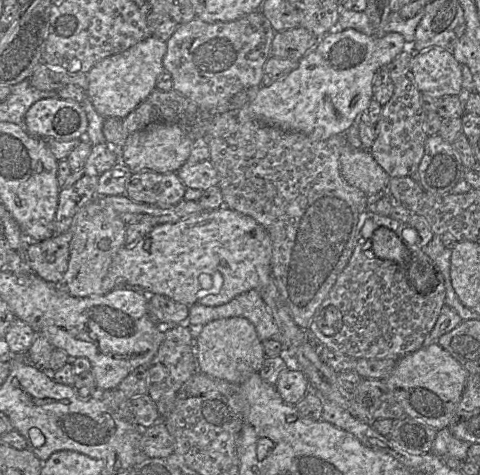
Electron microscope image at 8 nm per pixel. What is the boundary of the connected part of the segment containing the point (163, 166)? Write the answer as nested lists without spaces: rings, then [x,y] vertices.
[[[152,123],[146,128],[132,133],[122,150],[122,162],[132,173],[155,171],[166,174],[175,172],[186,163],[193,139],[175,124]]]

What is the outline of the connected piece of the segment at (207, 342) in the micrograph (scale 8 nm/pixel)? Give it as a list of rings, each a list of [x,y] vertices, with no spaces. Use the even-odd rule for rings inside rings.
[[[244,317],[217,319],[201,326],[194,338],[194,356],[197,371],[236,384],[242,383],[249,375],[258,372],[266,357],[255,327]]]

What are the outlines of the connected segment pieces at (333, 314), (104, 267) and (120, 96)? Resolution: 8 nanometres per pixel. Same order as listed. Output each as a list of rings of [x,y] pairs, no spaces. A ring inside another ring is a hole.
[[[369,206],[369,211],[367,213],[366,220],[363,224],[363,227],[361,230],[366,226],[366,224],[370,224],[370,221],[373,220],[377,225],[384,226],[386,228],[389,228],[390,230],[394,231],[398,237],[402,240],[402,242],[405,244],[405,246],[408,249],[409,254],[411,255],[411,262],[412,263],[418,263],[422,265],[425,268],[430,268],[434,271],[434,287],[433,289],[428,292],[428,293],[419,293],[415,290],[415,288],[411,285],[409,279],[408,279],[408,272],[407,272],[407,267],[404,267],[396,262],[390,261],[390,260],[385,260],[378,258],[373,250],[372,250],[372,240],[371,237],[369,239],[366,239],[364,236],[362,236],[360,232],[360,238],[357,241],[354,251],[351,255],[351,258],[343,271],[340,273],[338,276],[334,286],[332,289],[329,291],[328,295],[326,298],[321,302],[321,304],[318,306],[318,308],[315,310],[311,321],[309,323],[308,329],[314,336],[314,338],[321,344],[327,346],[329,349],[341,352],[343,354],[346,354],[348,356],[352,356],[356,359],[359,358],[367,358],[367,359],[383,359],[383,358],[401,358],[409,353],[412,353],[421,347],[423,347],[424,340],[427,338],[428,334],[432,330],[433,326],[435,325],[435,322],[439,316],[439,313],[441,311],[442,306],[445,304],[445,287],[444,287],[444,278],[443,275],[440,273],[439,268],[437,265],[434,263],[434,261],[427,256],[422,248],[418,244],[418,239],[415,231],[407,224],[407,223],[402,223],[399,220],[396,220],[392,218],[390,215],[380,215],[376,212],[370,211],[370,206]]]
[[[95,199],[83,206],[73,218],[69,231],[72,233],[70,257],[62,279],[55,283],[57,290],[73,297],[103,295],[102,286],[113,258],[125,246],[127,224],[113,210],[101,206]]]
[[[150,36],[129,49],[97,62],[87,73],[87,97],[103,118],[126,117],[156,88],[156,81],[164,71],[163,58],[167,43]]]

